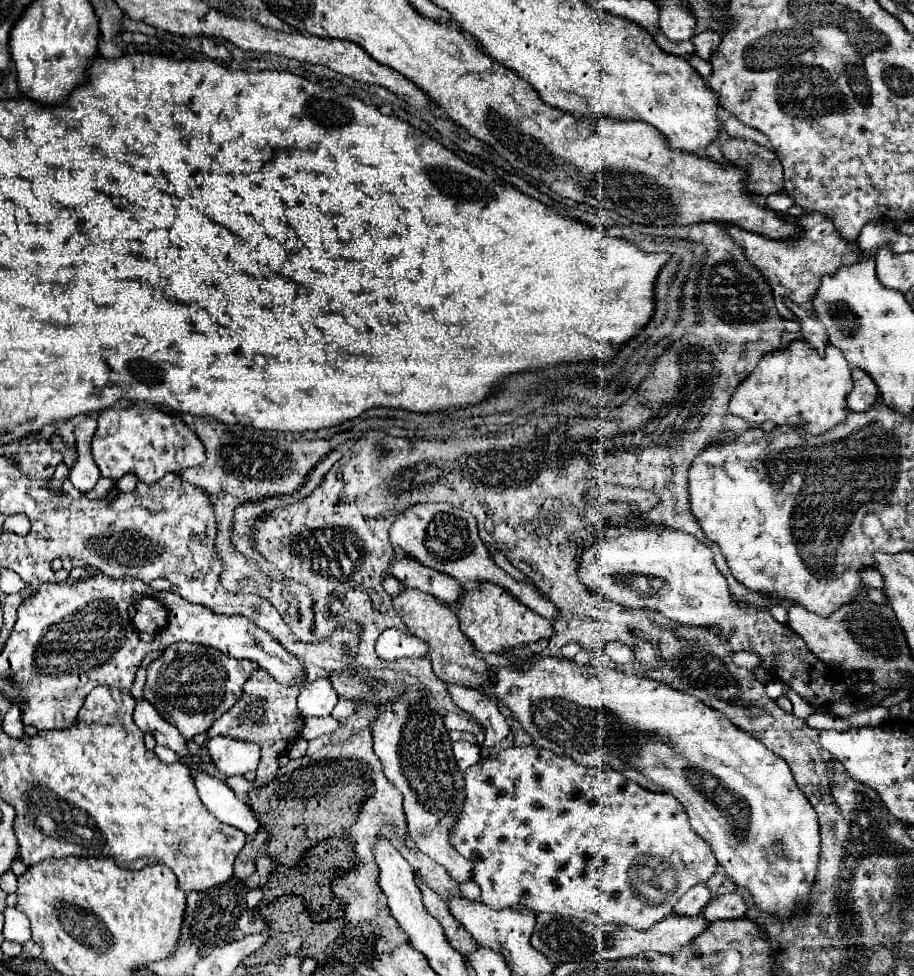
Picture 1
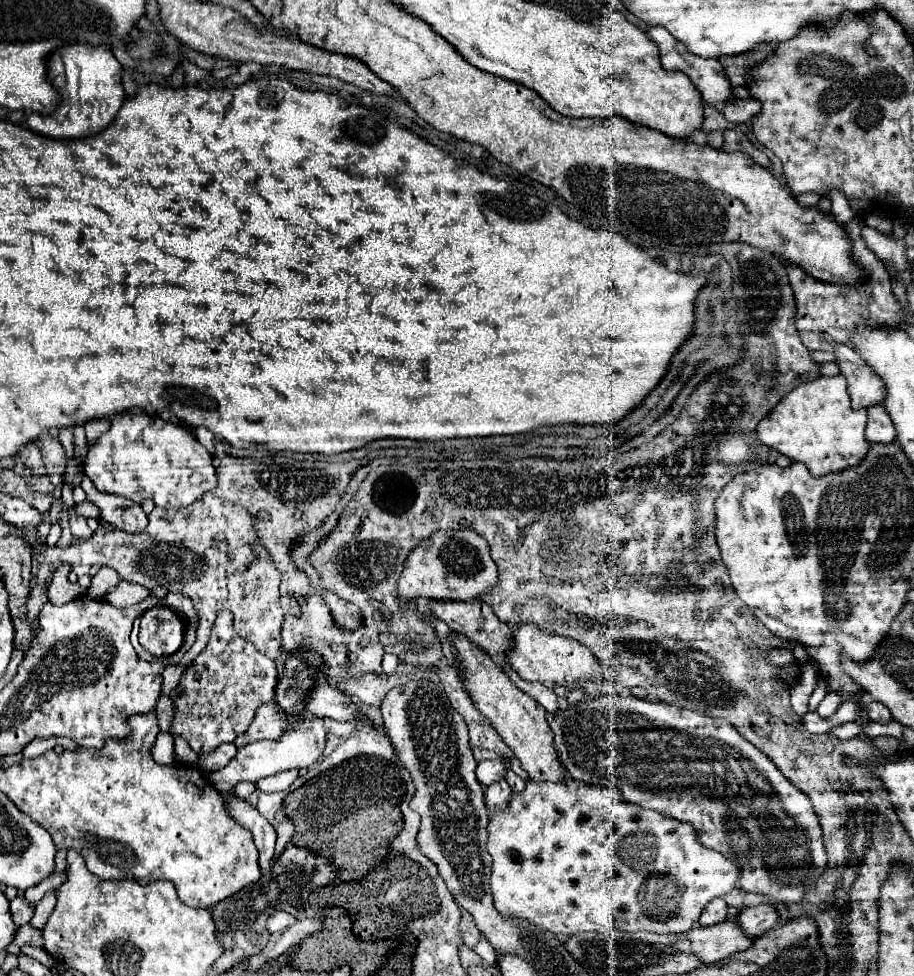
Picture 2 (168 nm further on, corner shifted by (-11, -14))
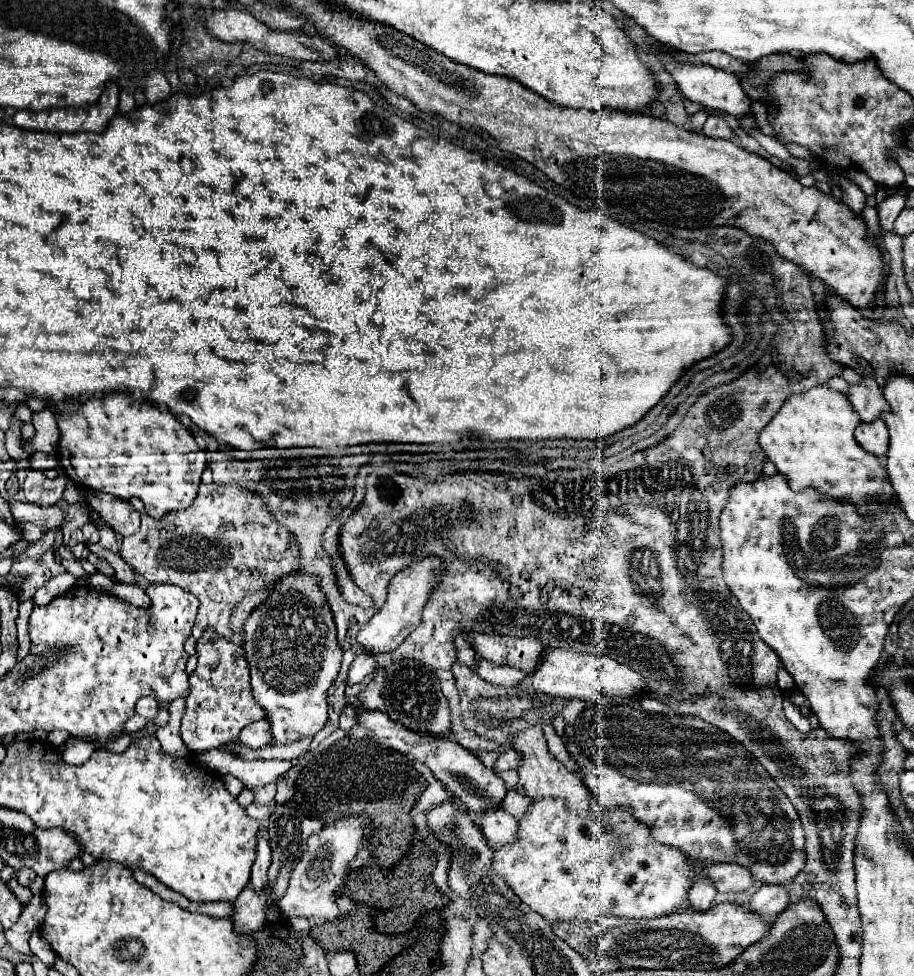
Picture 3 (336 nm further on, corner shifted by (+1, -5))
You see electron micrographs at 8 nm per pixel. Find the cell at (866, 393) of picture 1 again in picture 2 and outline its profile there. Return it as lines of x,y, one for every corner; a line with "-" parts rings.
883,405
867,409
867,429
865,437
871,443
889,443
895,439
895,427

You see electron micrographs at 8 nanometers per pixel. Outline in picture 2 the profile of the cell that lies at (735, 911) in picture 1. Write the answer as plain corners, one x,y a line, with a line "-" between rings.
769,901
761,903
761,905
755,905
755,907
743,907
737,913
737,925
751,939
755,939
755,937
763,935
765,931
769,931
777,921
779,921
779,915
777,915
777,911
773,909
773,905

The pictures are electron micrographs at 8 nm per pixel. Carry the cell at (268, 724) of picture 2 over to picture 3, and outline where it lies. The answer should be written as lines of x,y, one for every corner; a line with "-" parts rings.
261,719
259,722
253,722
251,726
245,726
241,730
241,736
237,738
239,744
243,744
245,748
251,750
261,750
265,746
273,746
275,740
271,738
271,728
266,719

